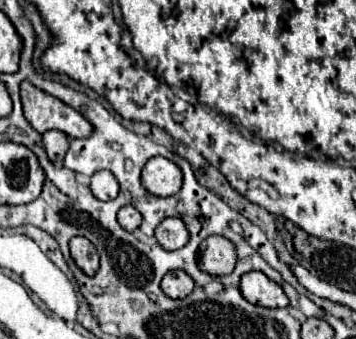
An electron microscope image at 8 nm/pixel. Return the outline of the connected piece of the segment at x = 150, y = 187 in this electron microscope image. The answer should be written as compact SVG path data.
M153 157L143 167L141 181L149 193L159 197L171 197L181 189L183 173L171 159Z

